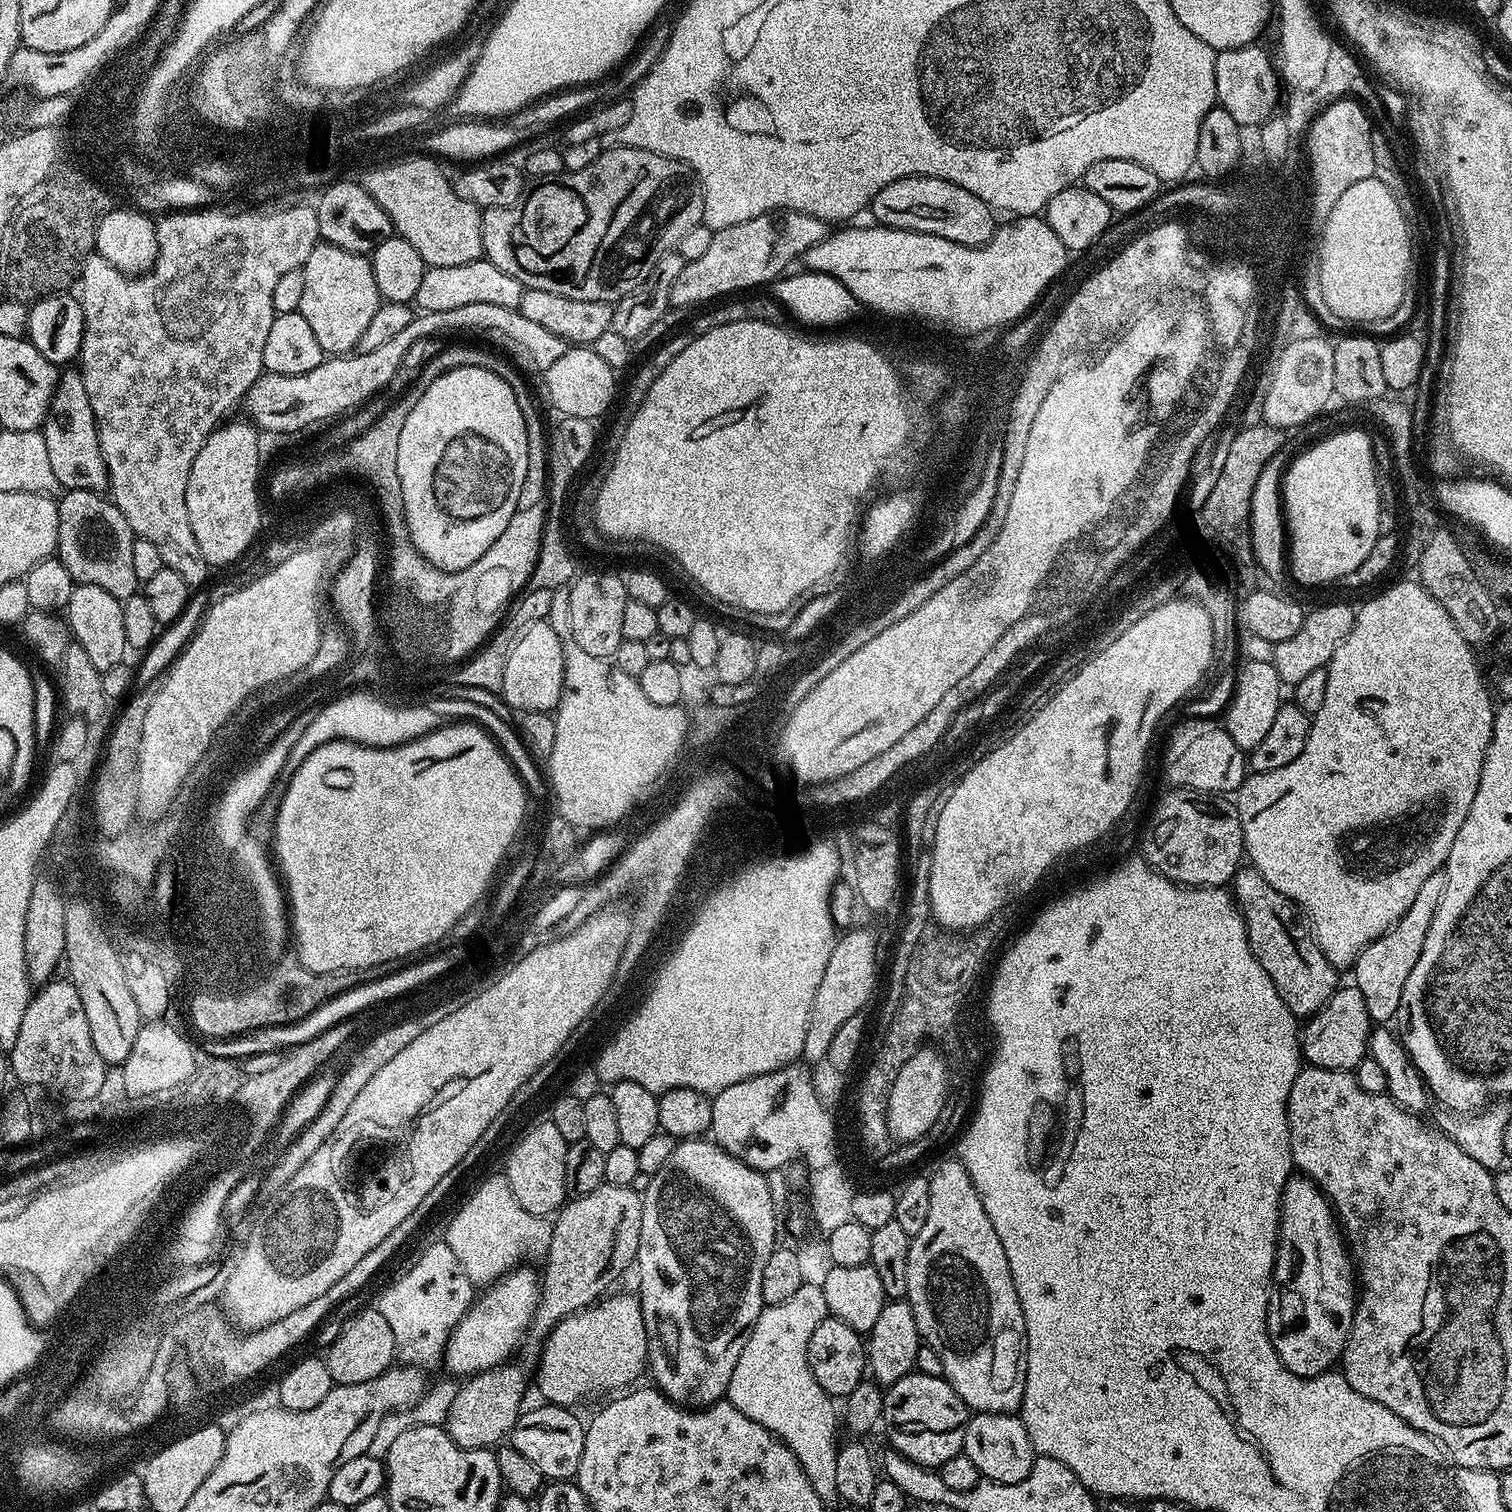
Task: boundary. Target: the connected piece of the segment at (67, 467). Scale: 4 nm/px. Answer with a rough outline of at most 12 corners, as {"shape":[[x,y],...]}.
{"shape":[[79,367],[59,373],[42,431],[61,489],[108,488]]}

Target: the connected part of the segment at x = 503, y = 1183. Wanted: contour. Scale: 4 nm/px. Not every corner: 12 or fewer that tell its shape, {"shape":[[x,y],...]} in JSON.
{"shape":[[486,1177],[446,1242],[474,1286],[543,1257],[552,1224]]}

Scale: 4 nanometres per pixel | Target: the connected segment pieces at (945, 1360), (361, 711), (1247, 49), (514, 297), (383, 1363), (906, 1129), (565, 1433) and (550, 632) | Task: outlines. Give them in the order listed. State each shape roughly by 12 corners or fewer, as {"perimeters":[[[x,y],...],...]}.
{"perimeters":[[[958,1158],[930,1176],[906,1297],[973,1413],[1016,1414],[1026,1322]],[[352,690],[323,705],[290,752],[292,764],[331,740],[367,748],[406,743],[376,716],[376,694]],[[1259,48],[1217,51],[1219,107],[1245,129],[1281,103],[1281,73]],[[486,258],[428,268],[414,304],[445,312],[473,302],[519,308],[518,278]],[[356,1312],[322,1356],[333,1385],[370,1382],[397,1359],[390,1322]],[[923,1046],[888,1092],[888,1133],[929,1135],[949,1091],[943,1051]],[[547,1402],[520,1413],[510,1447],[545,1481],[571,1481],[585,1425]],[[547,620],[509,659],[499,695],[551,713],[564,692],[565,641]]]}

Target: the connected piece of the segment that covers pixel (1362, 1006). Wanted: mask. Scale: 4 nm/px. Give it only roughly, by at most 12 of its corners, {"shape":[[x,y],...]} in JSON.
{"shape":[[1337,987],[1307,1017],[1298,1048],[1313,1068],[1352,1072],[1373,1023],[1362,990]]}

